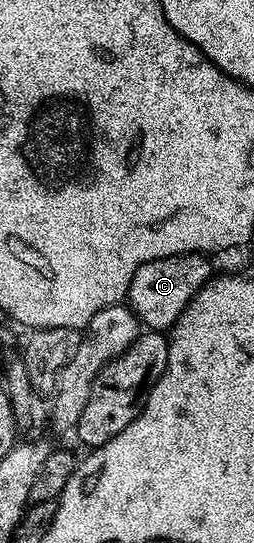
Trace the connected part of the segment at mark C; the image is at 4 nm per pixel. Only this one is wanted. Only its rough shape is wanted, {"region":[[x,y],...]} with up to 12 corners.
{"region":[[206,254],[143,263],[126,306],[170,332],[212,278]]}

